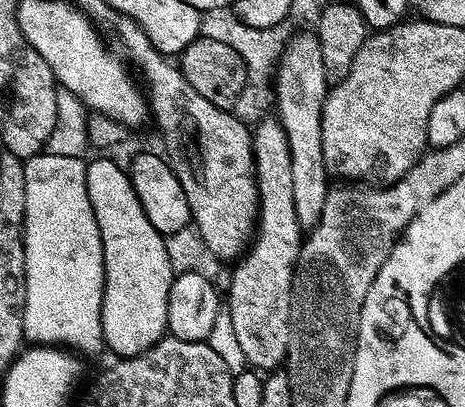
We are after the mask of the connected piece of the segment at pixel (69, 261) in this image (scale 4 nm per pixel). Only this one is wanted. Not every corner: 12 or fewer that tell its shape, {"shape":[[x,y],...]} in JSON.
{"shape":[[82,156],[25,161],[20,329],[103,343],[106,263]]}

